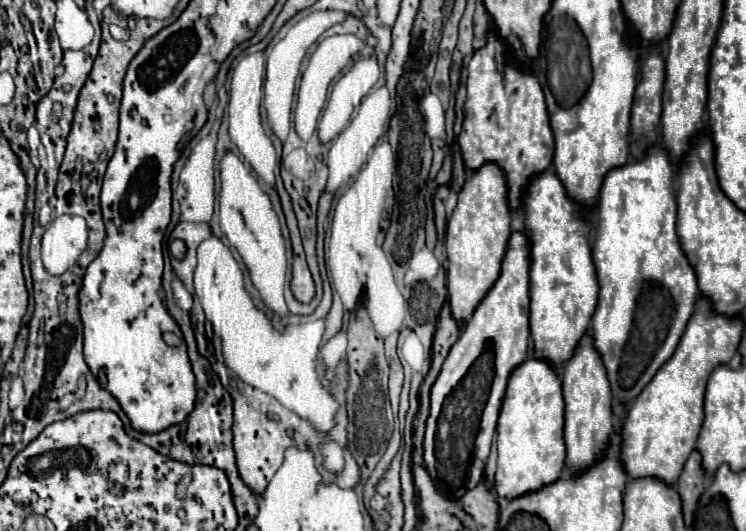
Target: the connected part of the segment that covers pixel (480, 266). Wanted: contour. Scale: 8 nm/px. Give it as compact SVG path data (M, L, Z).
M485 163L471 171L463 189L459 191L459 201L447 223L447 289L453 317L463 323L491 289L499 277L501 257L507 251L511 235L511 211L507 199L507 181L503 169L497 163Z

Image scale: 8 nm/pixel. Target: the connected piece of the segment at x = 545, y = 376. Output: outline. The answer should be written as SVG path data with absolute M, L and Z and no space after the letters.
M529 357L513 369L503 397L497 423L497 473L495 491L499 497L519 497L533 489L541 489L549 481L557 481L565 467L563 441L563 391L561 377L549 361Z

